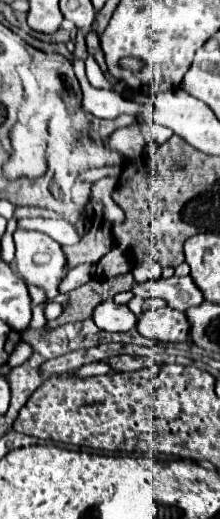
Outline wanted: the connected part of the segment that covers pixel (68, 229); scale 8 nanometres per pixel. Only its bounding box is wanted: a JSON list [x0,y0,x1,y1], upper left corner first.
[20,219,80,245]

